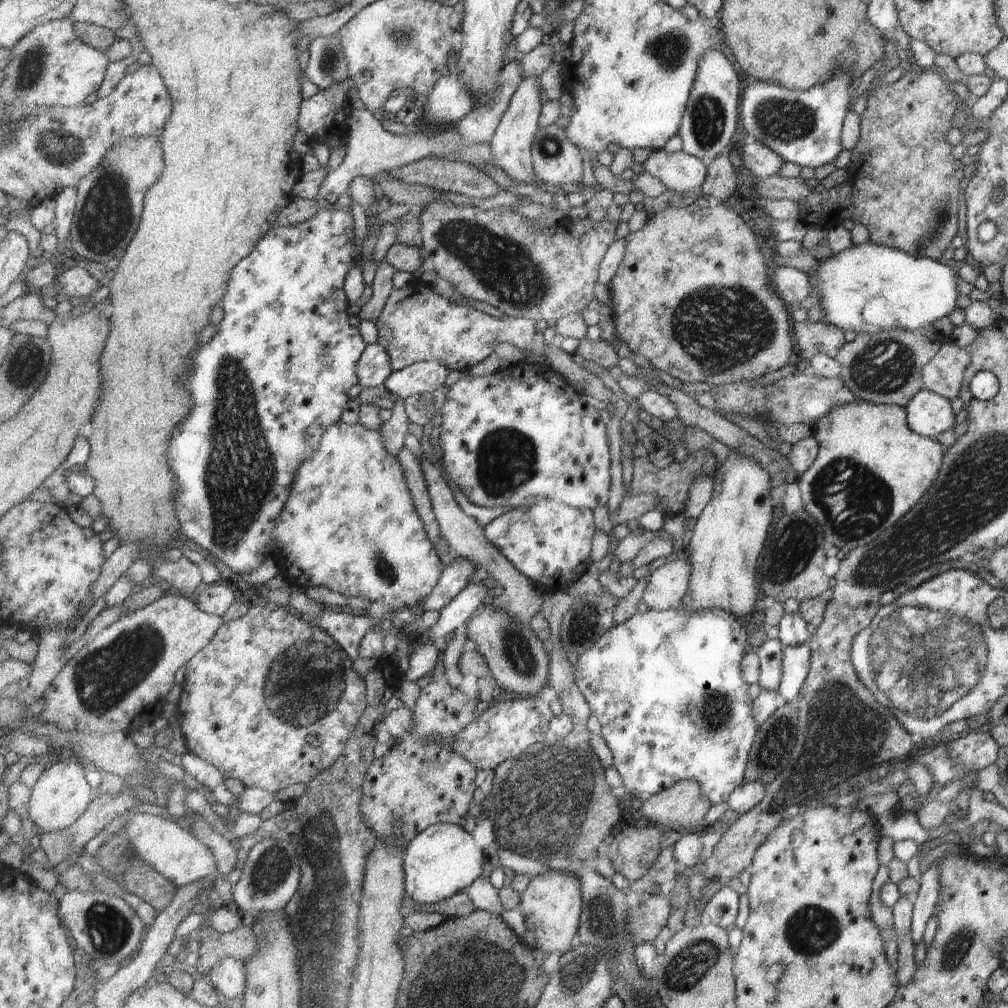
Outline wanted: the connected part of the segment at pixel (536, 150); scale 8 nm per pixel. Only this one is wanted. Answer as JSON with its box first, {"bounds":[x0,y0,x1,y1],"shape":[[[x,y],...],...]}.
{"bounds":[532,124,586,188],"shape":[[[557,124],[543,127],[534,142],[532,150],[534,155],[535,169],[541,180],[564,188],[576,188],[586,174],[586,162],[580,152],[578,144],[572,142],[568,136],[567,128],[559,128]]]}

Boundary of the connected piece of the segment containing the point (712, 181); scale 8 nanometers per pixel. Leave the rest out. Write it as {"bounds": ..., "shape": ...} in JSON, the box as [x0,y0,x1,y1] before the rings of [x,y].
{"bounds":[701,155,736,203],"shape":[[[727,155],[716,156],[707,165],[707,179],[704,180],[704,186],[701,194],[705,197],[711,197],[726,203],[734,194],[736,188],[736,172],[730,163]]]}

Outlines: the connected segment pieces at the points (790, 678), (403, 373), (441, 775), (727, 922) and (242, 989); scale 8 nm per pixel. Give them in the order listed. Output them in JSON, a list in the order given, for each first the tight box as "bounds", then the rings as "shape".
[{"bounds":[777,644,811,703],"shape":[[[807,644],[783,646],[782,676],[777,691],[788,703],[798,696],[811,665],[811,650]]]},{"bounds":[385,360,452,398],"shape":[[[440,360],[419,362],[395,371],[385,386],[399,397],[410,398],[414,394],[430,394],[440,390],[450,380],[450,374],[452,370]]]},{"bounds":[363,678,479,845],"shape":[[[441,678],[423,689],[416,708],[414,708],[415,727],[411,732],[406,733],[402,740],[394,741],[387,754],[375,760],[363,788],[364,820],[367,820],[379,838],[388,840],[388,842],[398,840],[402,844],[409,845],[418,838],[420,833],[427,831],[435,824],[466,825],[466,818],[469,817],[468,814],[474,802],[474,794],[478,790],[476,778],[478,778],[479,768],[476,768],[471,760],[458,754],[450,744],[444,744],[444,740],[462,734],[462,731],[477,719],[475,709],[478,701],[468,696],[461,688],[452,688]]]},{"bounds":[704,886,739,928],"shape":[[[728,886],[720,888],[704,906],[706,921],[730,928],[736,922],[738,909],[739,894]]]},{"bounds":[207,959,248,999],"shape":[[[224,959],[207,977],[228,999],[242,999],[248,992],[248,961]]]}]

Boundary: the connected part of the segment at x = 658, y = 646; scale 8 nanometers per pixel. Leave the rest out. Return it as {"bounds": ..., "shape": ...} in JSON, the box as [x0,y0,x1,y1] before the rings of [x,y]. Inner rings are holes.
{"bounds":[576,608,759,805],"shape":[[[686,608],[667,611],[650,609],[650,612],[637,612],[630,620],[616,625],[610,632],[606,632],[606,636],[602,640],[595,643],[592,650],[579,658],[579,664],[576,666],[576,682],[582,689],[584,696],[587,696],[594,714],[600,718],[604,727],[602,735],[614,753],[616,759],[614,766],[624,780],[623,790],[636,796],[638,802],[662,794],[680,782],[696,780],[702,786],[704,796],[708,796],[712,805],[722,804],[722,802],[727,802],[736,788],[742,786],[749,750],[754,744],[754,738],[756,738],[756,732],[759,729],[751,704],[750,685],[743,679],[743,672],[740,672],[744,650],[746,650],[746,646],[749,646],[749,634],[746,634],[744,627],[732,613],[720,609],[699,610],[698,612],[690,612]]]}

